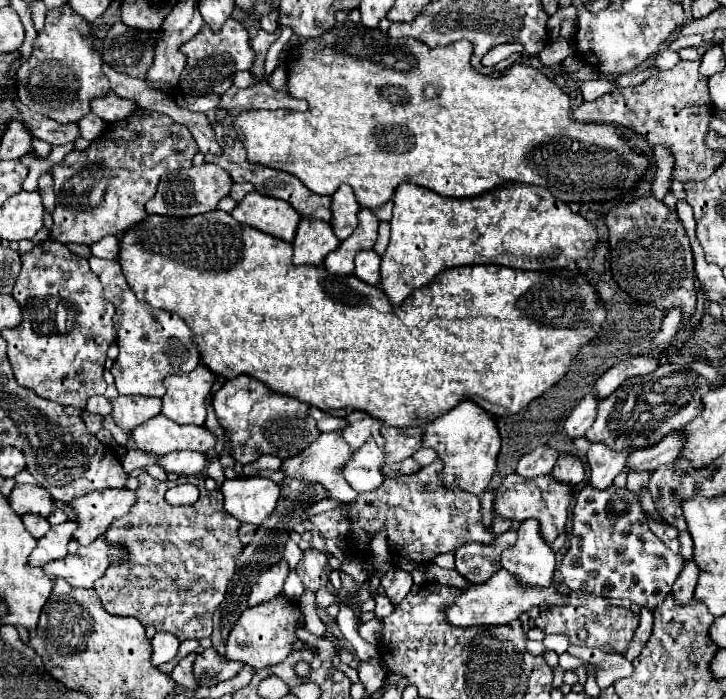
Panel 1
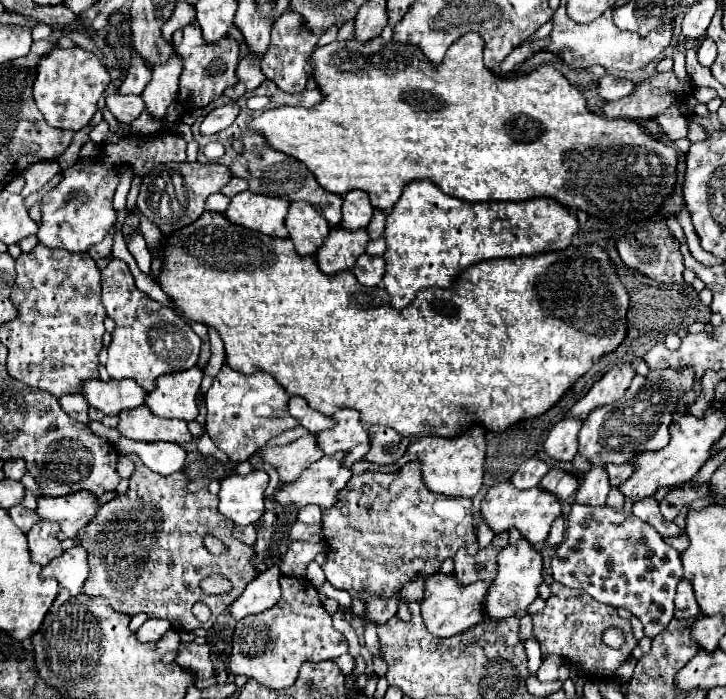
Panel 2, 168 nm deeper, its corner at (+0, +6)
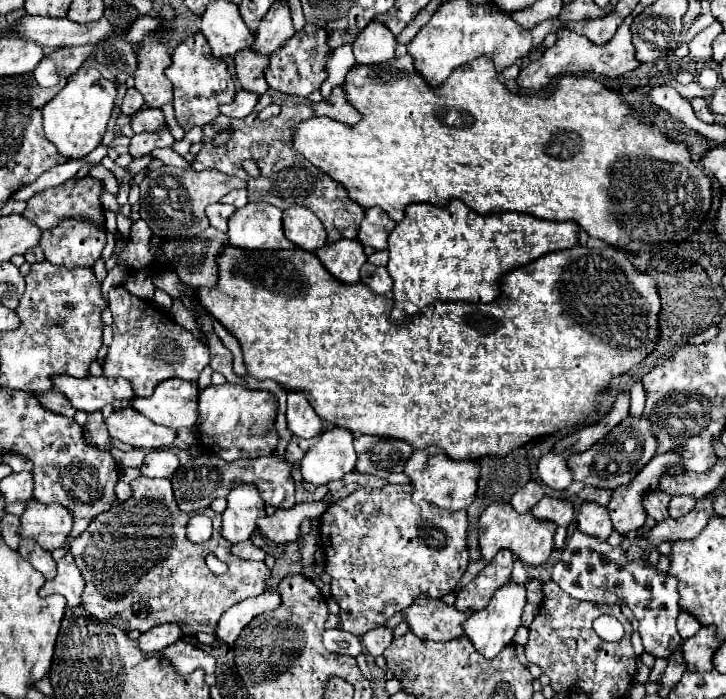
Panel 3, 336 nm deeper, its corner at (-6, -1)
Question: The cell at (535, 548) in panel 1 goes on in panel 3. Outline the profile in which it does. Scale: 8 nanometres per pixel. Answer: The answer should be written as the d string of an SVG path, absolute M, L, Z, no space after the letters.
M510 581L510 583L506 583L506 587L500 587L496 591L496 595L492 597L492 603L488 607L472 613L470 619L464 621L464 635L472 641L476 651L480 651L480 655L484 655L486 659L492 659L512 641L514 633L518 631L524 605L526 605L526 587Z

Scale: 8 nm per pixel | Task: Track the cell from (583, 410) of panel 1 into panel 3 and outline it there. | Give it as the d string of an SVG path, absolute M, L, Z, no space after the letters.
M546 453L540 463L538 463L538 469L536 469L536 475L538 479L542 481L542 485L546 487L552 487L552 489L566 489L570 483L572 483L572 475L570 475L570 469L566 465L566 459L568 459L570 453Z

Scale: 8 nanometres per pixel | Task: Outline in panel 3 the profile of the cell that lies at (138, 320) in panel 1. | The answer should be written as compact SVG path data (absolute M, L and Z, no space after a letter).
M124 287L110 289L108 309L112 311L112 317L114 317L114 323L112 323L114 339L102 363L102 373L106 377L128 379L132 383L132 389L136 391L136 397L152 395L154 387L160 381L166 381L172 377L198 381L200 371L210 361L208 347L202 341L198 341L190 331L180 327L170 317L170 313L156 309L152 301L144 301L130 295Z

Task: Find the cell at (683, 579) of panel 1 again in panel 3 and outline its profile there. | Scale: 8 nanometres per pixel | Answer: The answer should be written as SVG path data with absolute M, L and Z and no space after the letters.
M680 613L678 617L678 633L682 639L688 639L688 637L694 637L700 629L700 623L696 623L696 619L688 613Z

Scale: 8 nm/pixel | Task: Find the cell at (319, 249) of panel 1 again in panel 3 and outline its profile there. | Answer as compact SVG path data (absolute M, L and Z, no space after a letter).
M290 207L282 211L282 227L286 239L304 251L314 253L326 243L326 231L320 219L306 207Z

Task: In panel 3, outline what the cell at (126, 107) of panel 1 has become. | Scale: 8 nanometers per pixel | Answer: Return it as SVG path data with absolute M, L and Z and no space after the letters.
M144 107L142 111L138 111L136 115L132 115L130 121L134 133L144 133L144 131L162 131L166 129L166 119L164 113L160 109L148 109Z

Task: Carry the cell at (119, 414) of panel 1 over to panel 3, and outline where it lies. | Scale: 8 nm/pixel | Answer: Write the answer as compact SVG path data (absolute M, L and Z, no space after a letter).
M88 373L84 379L76 379L70 375L56 375L52 379L54 389L58 389L74 409L92 413L100 411L104 405L110 405L114 399L132 399L132 387L126 379L108 379L94 377Z

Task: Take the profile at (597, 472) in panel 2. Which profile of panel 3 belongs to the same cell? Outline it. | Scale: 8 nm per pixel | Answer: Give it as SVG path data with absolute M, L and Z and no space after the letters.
M582 503L576 521L578 521L578 529L586 535L608 539L608 535L612 533L612 521L608 517L608 509L596 503Z

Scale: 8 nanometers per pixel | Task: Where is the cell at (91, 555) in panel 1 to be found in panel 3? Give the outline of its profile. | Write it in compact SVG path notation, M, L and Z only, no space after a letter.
M66 553L62 559L56 561L58 565L58 573L52 581L46 581L44 587L40 589L40 595L52 595L58 593L62 597L66 597L66 605L68 609L74 609L80 605L82 599L82 589L84 589L84 579L74 563L74 557L70 553Z

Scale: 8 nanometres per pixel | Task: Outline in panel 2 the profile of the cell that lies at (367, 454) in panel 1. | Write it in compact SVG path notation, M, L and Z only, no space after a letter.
M324 456L316 464L312 464L294 484L284 484L280 492L276 492L276 500L282 504L294 502L300 510L306 504L332 506L352 478L350 466L344 464L346 456Z

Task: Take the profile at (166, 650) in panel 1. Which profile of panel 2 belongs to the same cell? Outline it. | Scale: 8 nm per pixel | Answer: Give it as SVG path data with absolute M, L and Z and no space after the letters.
M152 618L152 620L146 620L146 622L142 624L142 628L136 632L136 636L138 636L138 640L142 640L142 642L158 642L168 630L170 630L170 622Z

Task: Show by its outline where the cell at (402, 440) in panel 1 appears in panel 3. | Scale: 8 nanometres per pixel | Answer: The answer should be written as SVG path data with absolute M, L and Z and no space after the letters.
M374 435L356 437L354 447L356 447L356 455L358 455L356 471L362 475L376 475L382 479L388 479L392 473L402 473L404 463L412 455L412 449L408 443L404 443L400 439L384 439L384 437L374 437Z

